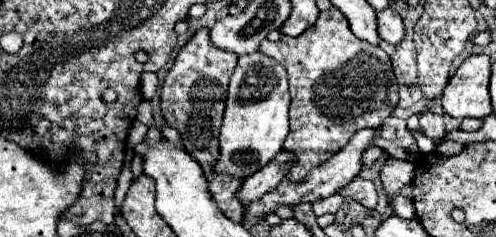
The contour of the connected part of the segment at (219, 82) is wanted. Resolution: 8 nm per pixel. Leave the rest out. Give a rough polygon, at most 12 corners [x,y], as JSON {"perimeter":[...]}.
{"perimeter":[[207,29],[177,53],[161,93],[163,117],[201,165],[229,219],[241,179],[213,171],[237,55]]}

